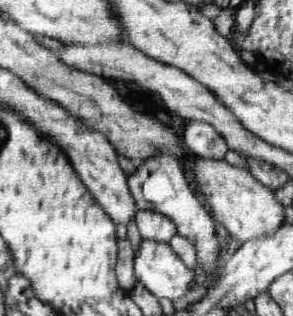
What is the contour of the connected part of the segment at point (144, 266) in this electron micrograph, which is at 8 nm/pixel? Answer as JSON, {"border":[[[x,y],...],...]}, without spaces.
{"border":[[[141,239],[139,248],[134,257],[134,276],[138,282],[143,284],[143,288],[149,290],[158,298],[180,298],[190,290],[188,284],[194,280],[194,270],[188,270],[178,256],[172,252],[172,248],[164,241],[155,241],[152,239]]]}

